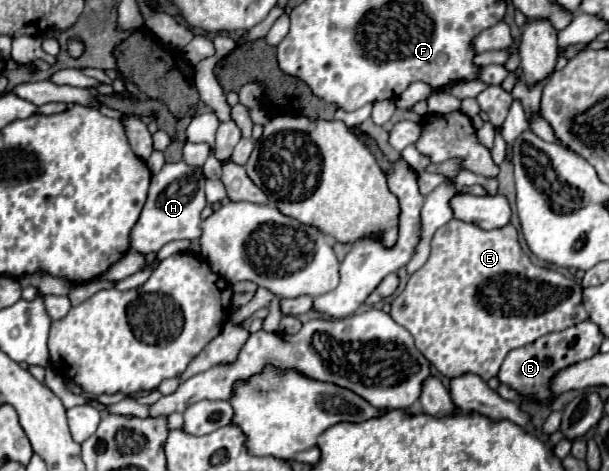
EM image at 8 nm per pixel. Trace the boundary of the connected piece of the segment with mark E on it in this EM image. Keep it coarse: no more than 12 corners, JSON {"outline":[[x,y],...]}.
{"outline":[[453,218],[391,302],[441,376],[583,322],[511,224]]}

